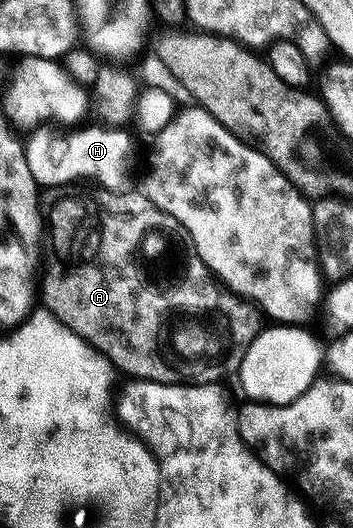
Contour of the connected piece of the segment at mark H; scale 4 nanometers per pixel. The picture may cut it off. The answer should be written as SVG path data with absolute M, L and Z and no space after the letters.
M42 125L40 127L36 127L35 130L32 130L30 134L26 136L25 146L23 148L23 152L25 153L25 161L29 165L29 173L33 173L33 177L35 178L36 183L39 184L40 188L47 189L47 187L63 187L66 183L71 183L74 179L79 179L84 175L87 179L96 179L97 182L100 183L101 186L104 187L107 191L123 191L127 186L130 185L131 179L131 135L127 131L114 131L113 128L109 127L111 125L99 125L103 127L83 127L80 131L71 131L68 135L54 135L53 132L50 131L50 126Z

